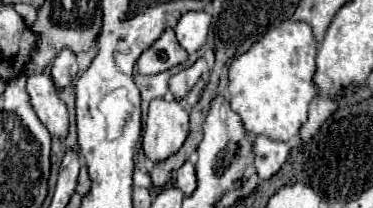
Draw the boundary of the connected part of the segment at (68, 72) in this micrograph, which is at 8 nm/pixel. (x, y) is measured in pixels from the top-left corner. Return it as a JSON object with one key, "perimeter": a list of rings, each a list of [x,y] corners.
{"perimeter":[[[63,49],[57,59],[53,61],[51,65],[51,79],[55,83],[57,89],[65,89],[67,85],[73,83],[75,75],[77,75],[77,57],[69,51],[69,49]]]}

